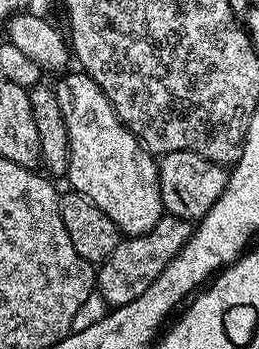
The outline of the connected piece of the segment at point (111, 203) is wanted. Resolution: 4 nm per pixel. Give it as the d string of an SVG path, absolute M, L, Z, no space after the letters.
M84 72L76 73L66 73L61 76L66 78L55 84L69 137L67 181L76 193L87 196L99 209L107 212L122 235L134 238L149 232L163 213L154 155L119 121L99 84Z

